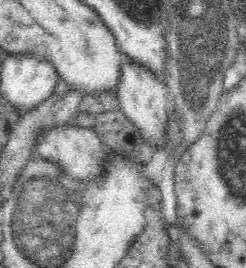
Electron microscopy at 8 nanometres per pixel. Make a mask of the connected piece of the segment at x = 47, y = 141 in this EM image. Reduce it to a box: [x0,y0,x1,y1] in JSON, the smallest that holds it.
[36,124,106,182]

